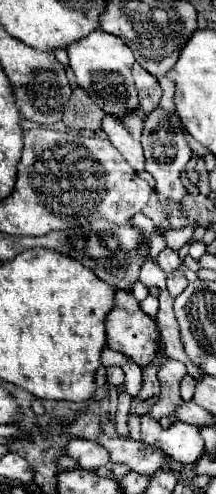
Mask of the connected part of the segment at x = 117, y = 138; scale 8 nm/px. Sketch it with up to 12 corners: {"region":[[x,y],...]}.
{"region":[[139,112],[103,118],[103,132],[135,172],[145,170]]}

